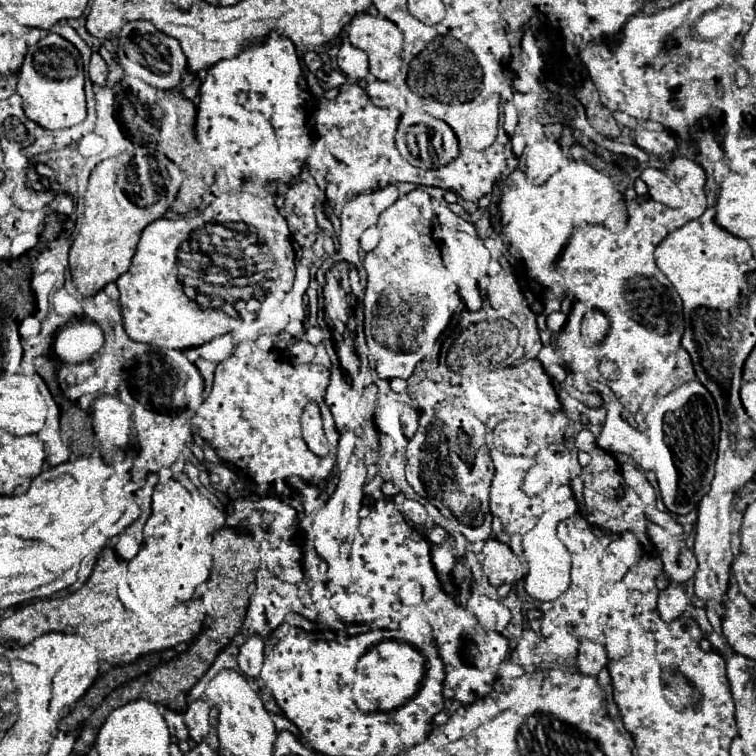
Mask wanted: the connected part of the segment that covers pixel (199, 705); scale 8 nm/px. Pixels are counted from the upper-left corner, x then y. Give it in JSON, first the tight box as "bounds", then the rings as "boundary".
{"bounds":[186,699,211,745],"boundary":[[[198,699],[194,703],[188,704],[186,711],[186,725],[190,729],[190,737],[192,741],[198,745],[202,741],[206,741],[208,733],[210,733],[211,724],[209,719],[210,706],[206,701]]]}

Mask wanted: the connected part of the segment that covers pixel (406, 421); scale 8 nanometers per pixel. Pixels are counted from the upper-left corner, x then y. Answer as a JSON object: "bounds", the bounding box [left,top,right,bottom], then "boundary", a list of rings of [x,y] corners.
{"bounds":[402,407,418,437],"boundary":[[[406,407],[404,415],[402,415],[402,431],[404,431],[404,435],[410,437],[416,431],[416,419],[418,419],[418,413],[414,409]]]}

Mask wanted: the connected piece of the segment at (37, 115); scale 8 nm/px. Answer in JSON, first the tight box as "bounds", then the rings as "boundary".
{"bounds":[16,31,86,129],"boundary":[[[48,31],[46,37],[28,49],[24,63],[18,69],[16,93],[22,97],[26,117],[36,125],[46,129],[68,129],[78,125],[86,115],[86,101],[82,61],[74,45]]]}

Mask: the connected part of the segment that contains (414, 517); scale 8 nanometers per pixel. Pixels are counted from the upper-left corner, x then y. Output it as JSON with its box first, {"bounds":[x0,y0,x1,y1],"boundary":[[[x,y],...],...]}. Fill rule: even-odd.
{"bounds":[400,499,426,525],"boundary":[[[406,499],[406,503],[400,507],[400,511],[404,513],[404,517],[416,525],[424,525],[426,523],[426,509],[422,507],[422,503],[418,501],[412,501],[412,499]]]}

